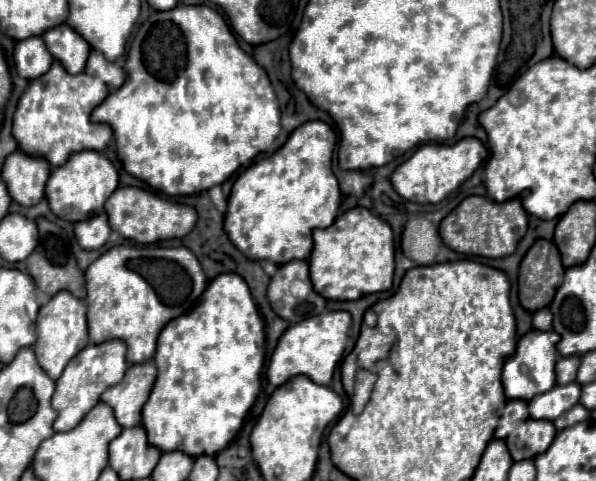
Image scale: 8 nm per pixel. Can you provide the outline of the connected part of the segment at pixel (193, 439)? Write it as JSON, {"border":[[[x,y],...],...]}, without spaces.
{"border":[[[224,273],[224,275],[218,275],[214,281],[210,281],[208,289],[200,295],[198,305],[192,311],[188,311],[184,317],[178,317],[176,321],[170,321],[162,329],[162,333],[158,337],[158,349],[156,349],[156,355],[154,355],[154,363],[156,363],[158,375],[154,389],[152,389],[148,401],[146,401],[144,409],[142,409],[142,427],[148,433],[148,443],[150,445],[154,445],[156,449],[160,449],[162,453],[166,453],[166,451],[182,451],[188,457],[200,457],[200,455],[212,455],[214,457],[216,453],[220,453],[222,449],[226,449],[232,439],[238,437],[244,421],[252,405],[254,405],[254,401],[258,399],[258,393],[260,393],[261,389],[261,377],[265,366],[264,344],[266,337],[264,326],[264,321],[260,317],[260,313],[258,313],[258,307],[256,307],[252,295],[250,295],[250,289],[248,289],[246,281],[242,277],[236,277],[234,273]]]}

